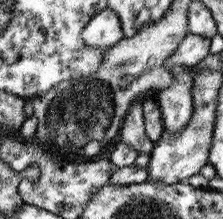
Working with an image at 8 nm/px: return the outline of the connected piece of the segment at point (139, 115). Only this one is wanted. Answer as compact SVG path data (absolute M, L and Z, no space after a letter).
M140 95L140 99L135 101L135 106L130 107L126 122L122 124L121 140L129 148L137 152L150 153L155 146L155 142L146 135L142 102L144 97Z

